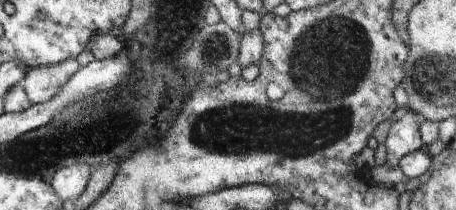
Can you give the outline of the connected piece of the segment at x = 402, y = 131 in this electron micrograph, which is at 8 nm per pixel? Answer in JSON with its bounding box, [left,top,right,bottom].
[385,110,424,169]

